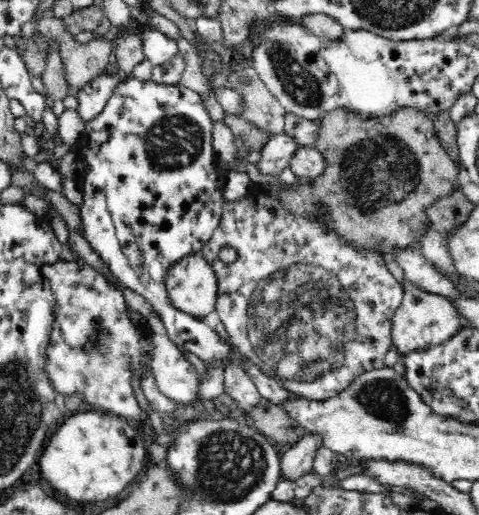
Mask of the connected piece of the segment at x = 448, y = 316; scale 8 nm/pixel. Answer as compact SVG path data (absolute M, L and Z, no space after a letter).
M407 277L402 279L402 288L402 302L392 319L392 342L397 344L402 355L409 351L417 351L418 348L427 348L429 344L443 343L462 330L463 317L453 298L423 290Z

